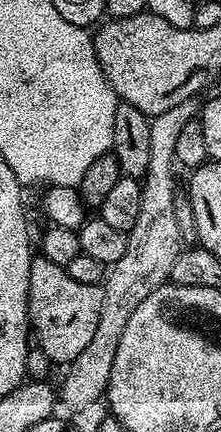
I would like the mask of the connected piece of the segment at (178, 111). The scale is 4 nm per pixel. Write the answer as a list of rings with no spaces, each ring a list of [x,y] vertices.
[[[197,97],[184,100],[184,104],[176,104],[176,108],[168,108],[168,112],[160,112],[149,119],[149,161],[146,174],[140,179],[142,199],[140,200],[140,216],[136,216],[136,224],[126,235],[124,256],[109,267],[104,278],[102,291],[104,304],[100,308],[100,324],[96,324],[96,332],[92,341],[84,347],[84,352],[76,356],[74,362],[65,367],[66,375],[62,378],[62,387],[56,390],[56,402],[72,416],[80,408],[93,402],[103,401],[108,380],[112,376],[112,364],[116,360],[116,348],[120,348],[120,336],[124,336],[124,328],[128,325],[132,312],[140,305],[140,300],[152,296],[156,288],[167,285],[172,264],[176,264],[176,256],[184,248],[180,228],[176,224],[176,204],[174,196],[174,170],[176,171],[176,140],[184,124],[197,119],[200,114],[200,102]]]

